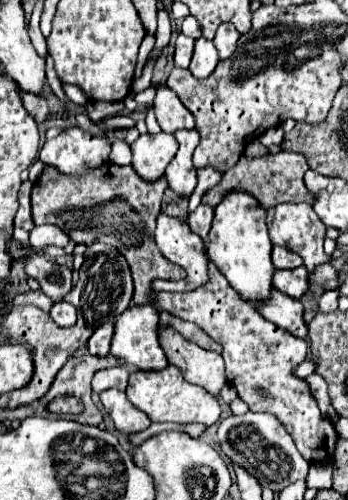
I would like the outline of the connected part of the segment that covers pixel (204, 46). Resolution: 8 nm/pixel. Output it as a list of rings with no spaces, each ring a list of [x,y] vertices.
[[[200,37],[196,41],[196,47],[194,47],[194,57],[192,57],[192,63],[190,63],[190,71],[196,79],[206,79],[210,77],[210,73],[216,69],[218,65],[218,51],[214,47],[212,41]]]

